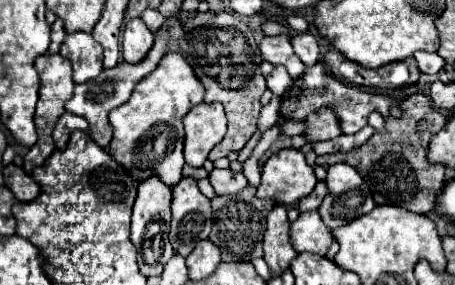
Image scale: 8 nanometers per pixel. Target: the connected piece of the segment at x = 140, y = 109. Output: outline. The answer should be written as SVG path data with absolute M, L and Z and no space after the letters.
M178 52L166 54L156 70L140 80L128 102L114 108L108 116L112 124L110 156L132 176L134 182L144 182L152 174L166 186L176 186L182 180L184 168L184 126L182 118L204 98L204 86L194 78L192 66Z

